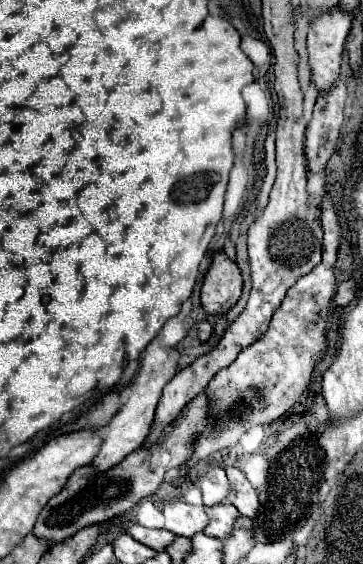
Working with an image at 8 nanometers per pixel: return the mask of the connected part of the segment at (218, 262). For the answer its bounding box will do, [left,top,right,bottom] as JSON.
[202,252,242,314]

